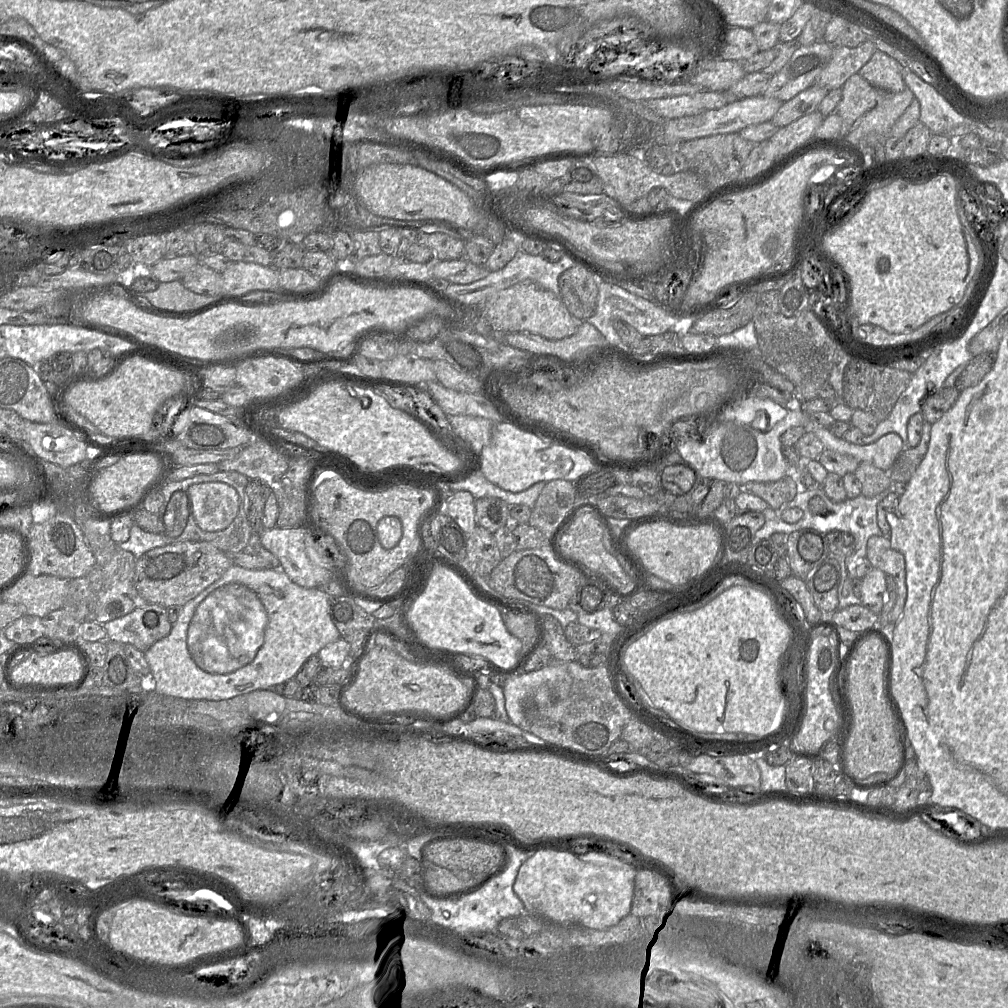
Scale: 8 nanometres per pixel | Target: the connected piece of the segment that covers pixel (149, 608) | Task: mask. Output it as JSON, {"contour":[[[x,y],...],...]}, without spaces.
{"contour":[[[143,603],[128,614],[103,623],[106,640],[131,644],[146,651],[169,634],[172,624],[167,609],[154,603]]]}

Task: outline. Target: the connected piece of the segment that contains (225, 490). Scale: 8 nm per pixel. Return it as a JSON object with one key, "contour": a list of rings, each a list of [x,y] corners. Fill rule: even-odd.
{"contour":[[[207,482],[188,488],[196,524],[206,532],[227,528],[238,514],[236,490],[222,482]]]}

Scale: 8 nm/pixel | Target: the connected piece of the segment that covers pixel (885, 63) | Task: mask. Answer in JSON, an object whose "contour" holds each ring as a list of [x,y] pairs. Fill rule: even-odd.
{"contour":[[[876,49],[858,72],[870,83],[887,92],[901,92],[906,88],[899,62],[883,51]]]}

